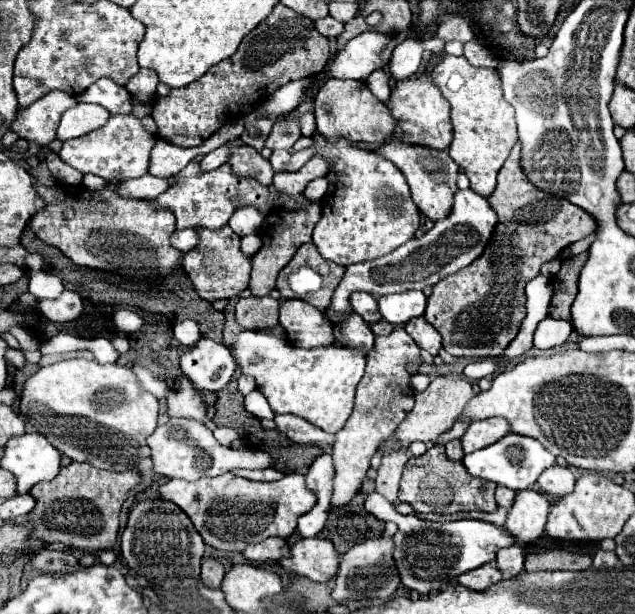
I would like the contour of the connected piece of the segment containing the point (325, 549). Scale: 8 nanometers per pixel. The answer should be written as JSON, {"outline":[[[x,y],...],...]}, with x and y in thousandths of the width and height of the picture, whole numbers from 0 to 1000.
{"outline":[[[472,878],[460,891],[460,904],[441,914],[441,923],[491,946],[520,946],[532,933],[535,901],[517,878]]]}

